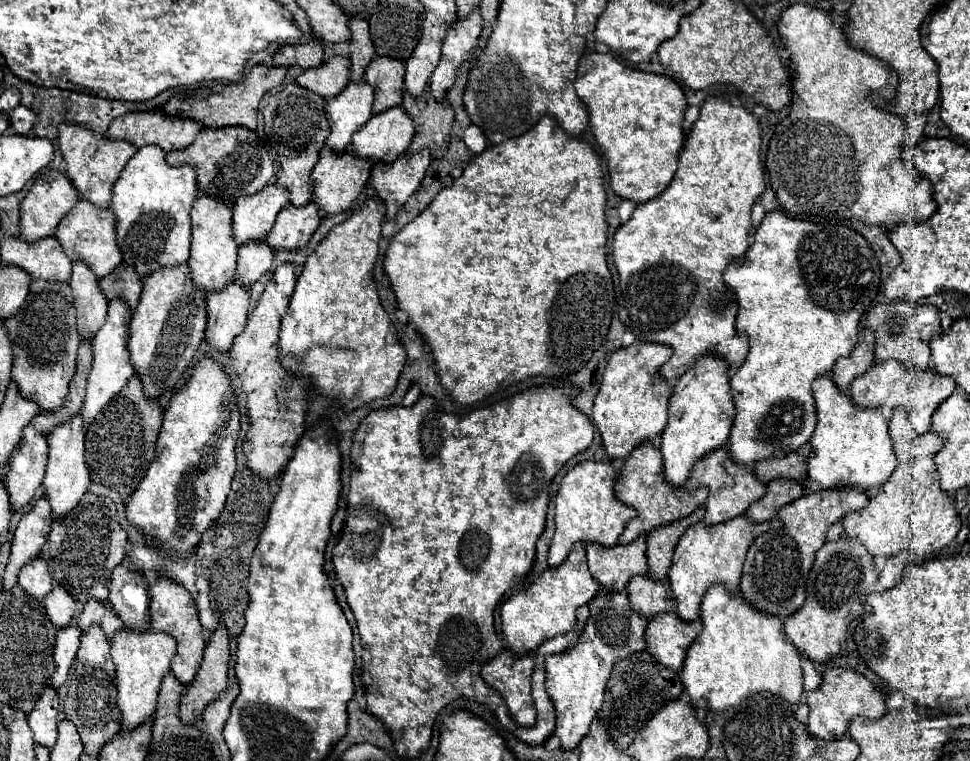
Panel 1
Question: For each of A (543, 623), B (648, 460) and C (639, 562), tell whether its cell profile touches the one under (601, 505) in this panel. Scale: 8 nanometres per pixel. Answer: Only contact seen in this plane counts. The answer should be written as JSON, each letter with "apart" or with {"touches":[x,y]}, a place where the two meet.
{"A":{"touches":[567,554]},"B":{"touches":[625,505]},"C":{"touches":[602,545]}}

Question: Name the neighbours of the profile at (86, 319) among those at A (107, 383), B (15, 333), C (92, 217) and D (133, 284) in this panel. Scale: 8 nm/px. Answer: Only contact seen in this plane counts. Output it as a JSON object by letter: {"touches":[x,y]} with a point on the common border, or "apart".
{"A":{"touches":[103,322]},"B":{"touches":[75,310]},"C":{"touches":[89,268]},"D":{"touches":[102,291]}}

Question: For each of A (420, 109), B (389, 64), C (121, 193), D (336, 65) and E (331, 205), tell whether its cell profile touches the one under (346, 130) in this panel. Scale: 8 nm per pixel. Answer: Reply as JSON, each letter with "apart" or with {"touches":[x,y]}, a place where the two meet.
{"A":"apart","B":{"touches":[373,94]},"C":"apart","D":{"touches":[339,92]},"E":{"touches":[336,152]}}

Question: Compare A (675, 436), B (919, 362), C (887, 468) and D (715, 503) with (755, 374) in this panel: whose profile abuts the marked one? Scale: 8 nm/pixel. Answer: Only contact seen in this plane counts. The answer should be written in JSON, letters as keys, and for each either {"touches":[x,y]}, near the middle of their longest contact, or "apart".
{"A":{"touches":[734,408]},"B":{"touches":[866,312]},"C":{"touches":[814,405]},"D":{"touches":[734,461]}}

